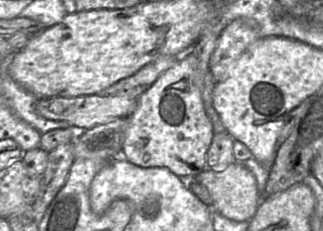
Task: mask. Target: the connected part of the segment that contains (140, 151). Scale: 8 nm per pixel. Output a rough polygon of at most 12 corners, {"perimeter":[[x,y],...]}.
{"perimeter":[[221,19],[141,94],[121,150],[179,177],[207,168],[201,88]]}

